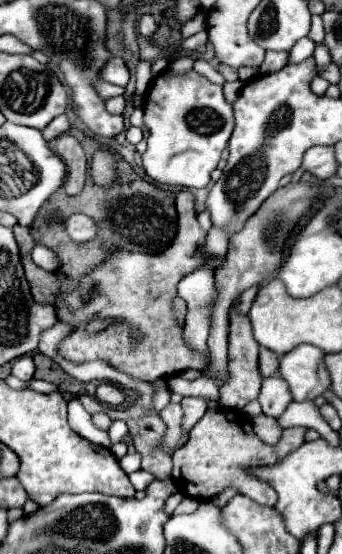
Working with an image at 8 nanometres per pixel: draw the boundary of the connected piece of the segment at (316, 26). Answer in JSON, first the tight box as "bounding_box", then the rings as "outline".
{"bounding_box":[307,16,325,44],"outline":[[[313,16],[313,22],[311,22],[311,32],[307,34],[315,44],[321,44],[323,42],[323,36],[325,36],[325,30],[323,30],[323,20],[321,16]]]}

